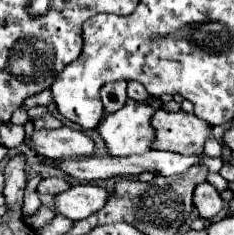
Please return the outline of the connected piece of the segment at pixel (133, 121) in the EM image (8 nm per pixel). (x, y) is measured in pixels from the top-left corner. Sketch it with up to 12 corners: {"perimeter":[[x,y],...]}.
{"perimeter":[[126,103],[106,117],[98,133],[108,155],[150,151],[150,117],[162,107]]}

